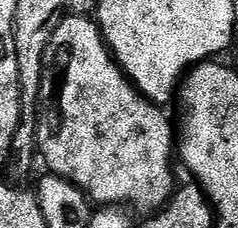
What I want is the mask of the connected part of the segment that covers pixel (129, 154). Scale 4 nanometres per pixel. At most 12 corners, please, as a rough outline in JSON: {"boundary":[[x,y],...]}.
{"boundary":[[92,17],[46,48],[37,145],[102,207],[175,193],[175,126]]}

